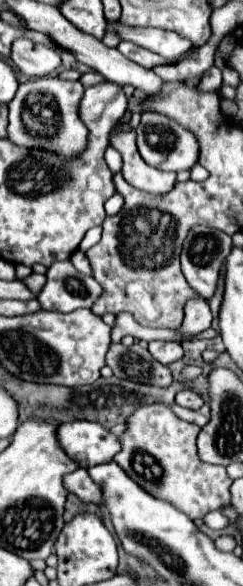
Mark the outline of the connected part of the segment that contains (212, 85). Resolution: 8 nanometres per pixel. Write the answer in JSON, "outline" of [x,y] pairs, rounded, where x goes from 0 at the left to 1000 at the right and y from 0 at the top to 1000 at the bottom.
{"outline":[[[872,111],[872,114],[840,125],[831,138],[815,142],[815,152],[823,152],[823,155],[897,155],[905,145],[914,145],[914,118],[905,118],[897,111]]]}

